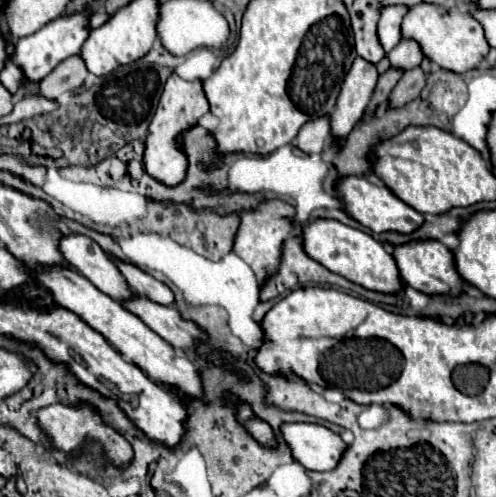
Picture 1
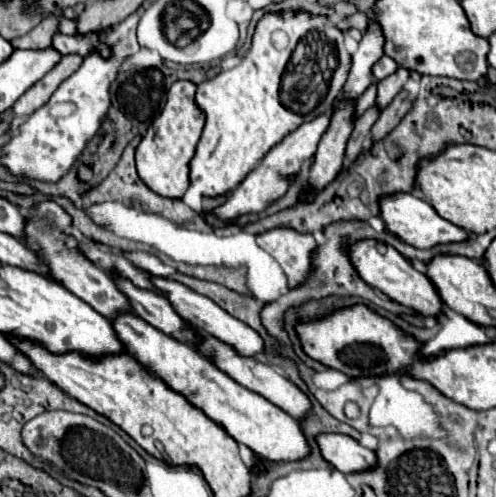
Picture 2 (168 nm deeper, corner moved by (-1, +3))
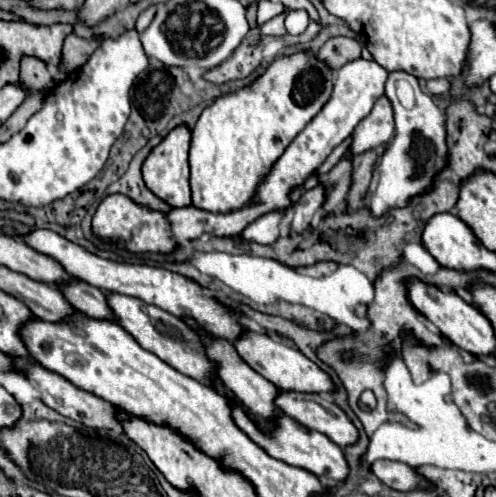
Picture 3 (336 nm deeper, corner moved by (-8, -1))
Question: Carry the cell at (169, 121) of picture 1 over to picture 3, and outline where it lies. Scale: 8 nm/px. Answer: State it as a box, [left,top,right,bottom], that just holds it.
[142,124,192,208]

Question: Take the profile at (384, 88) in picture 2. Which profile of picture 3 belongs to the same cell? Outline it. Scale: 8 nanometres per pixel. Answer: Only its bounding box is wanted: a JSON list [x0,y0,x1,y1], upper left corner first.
[350,96,394,154]

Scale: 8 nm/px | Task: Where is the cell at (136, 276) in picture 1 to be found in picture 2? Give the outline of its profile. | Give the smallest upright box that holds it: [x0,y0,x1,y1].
[153,278,265,358]

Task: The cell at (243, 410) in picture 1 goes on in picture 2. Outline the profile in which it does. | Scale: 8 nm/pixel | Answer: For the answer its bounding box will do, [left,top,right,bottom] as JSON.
[113,316,311,462]

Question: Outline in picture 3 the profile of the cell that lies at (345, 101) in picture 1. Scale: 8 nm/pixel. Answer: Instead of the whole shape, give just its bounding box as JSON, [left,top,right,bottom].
[292,184,324,232]

